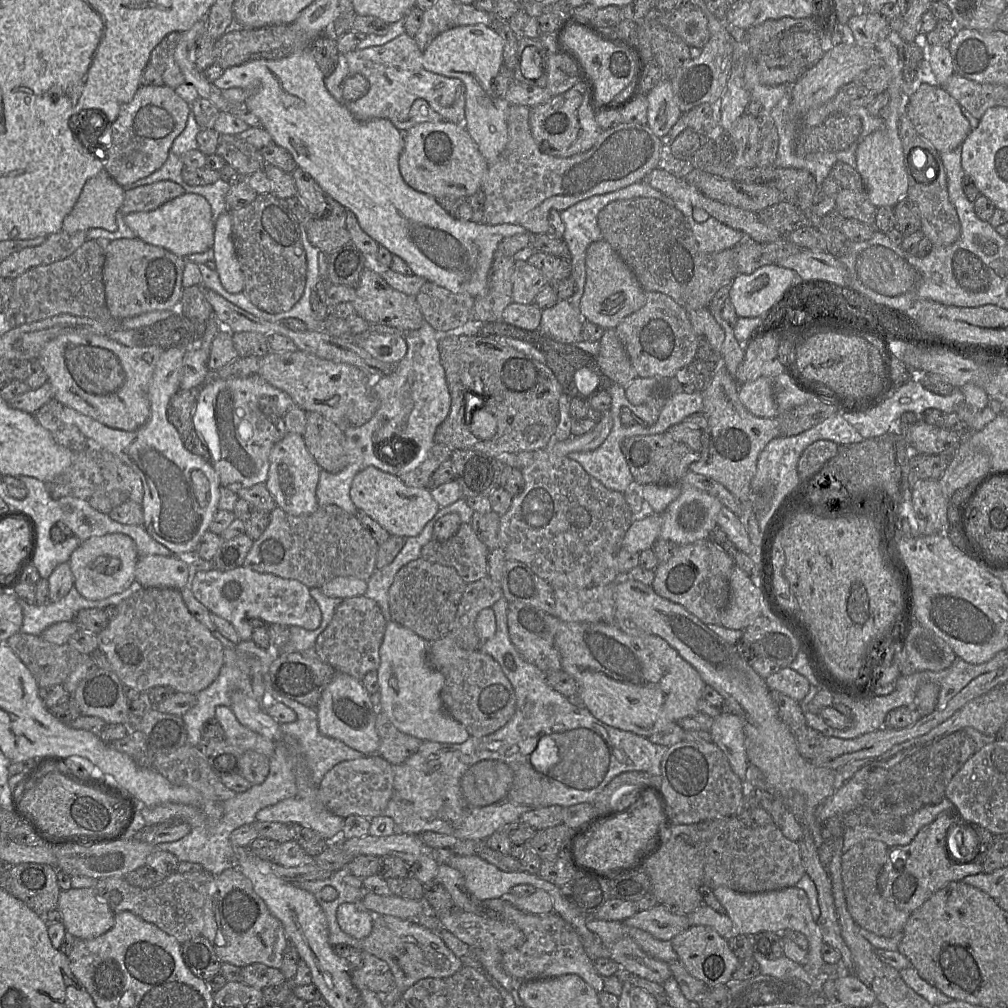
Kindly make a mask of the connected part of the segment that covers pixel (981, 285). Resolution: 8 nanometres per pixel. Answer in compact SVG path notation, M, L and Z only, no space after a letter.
M959 250L953 256L954 275L961 287L970 291L983 291L990 283L986 265L968 250Z

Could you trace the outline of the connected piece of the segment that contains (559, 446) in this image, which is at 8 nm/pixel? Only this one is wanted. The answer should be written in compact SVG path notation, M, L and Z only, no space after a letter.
M610 411L604 412L595 427L582 436L570 436L563 441L553 441L549 449L558 456L567 456L571 452L589 452L597 449L608 436L613 425Z

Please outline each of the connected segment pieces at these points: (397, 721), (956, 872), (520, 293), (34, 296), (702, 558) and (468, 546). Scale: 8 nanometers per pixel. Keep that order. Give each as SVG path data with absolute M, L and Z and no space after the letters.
M389 620L379 649L380 664L377 669L380 692L380 712L401 732L422 741L461 744L470 735L445 709L441 691L444 676L428 662L429 642L412 630Z
M954 806L953 809L940 813L932 823L921 828L910 844L888 848L886 862L878 879L878 887L885 900L900 910L912 913L950 882L962 881L966 876L983 872L981 855L970 862L954 861L948 855L946 847L948 831L961 821L964 820Z
M515 261L512 301L519 304L534 304L536 295L550 284L543 273L528 261Z
M86 240L71 256L49 265L33 267L13 280L13 293L4 312L11 328L70 314L87 317L103 324L112 319L106 306L103 267L110 241Z
M710 539L681 545L666 562L655 569L653 590L661 597L683 606L704 624L721 625L721 614L729 601L734 559Z
M462 523L458 531L446 541L431 539L422 547L421 558L429 562L453 567L466 584L488 576L487 555L489 548L479 539L470 523Z

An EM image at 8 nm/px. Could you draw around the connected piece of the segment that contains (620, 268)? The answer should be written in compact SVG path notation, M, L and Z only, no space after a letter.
M602 239L588 246L586 282L579 305L582 317L604 329L615 329L624 318L645 305L645 293L633 271L607 241Z

